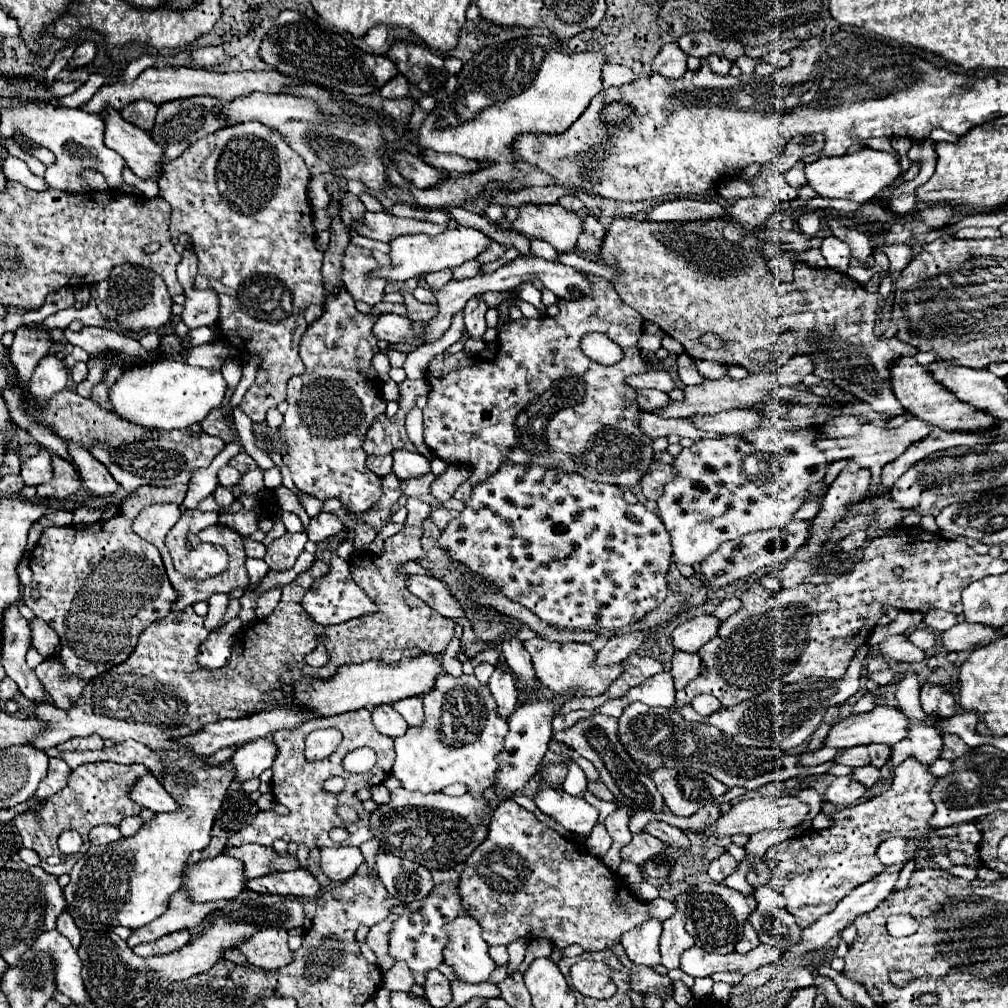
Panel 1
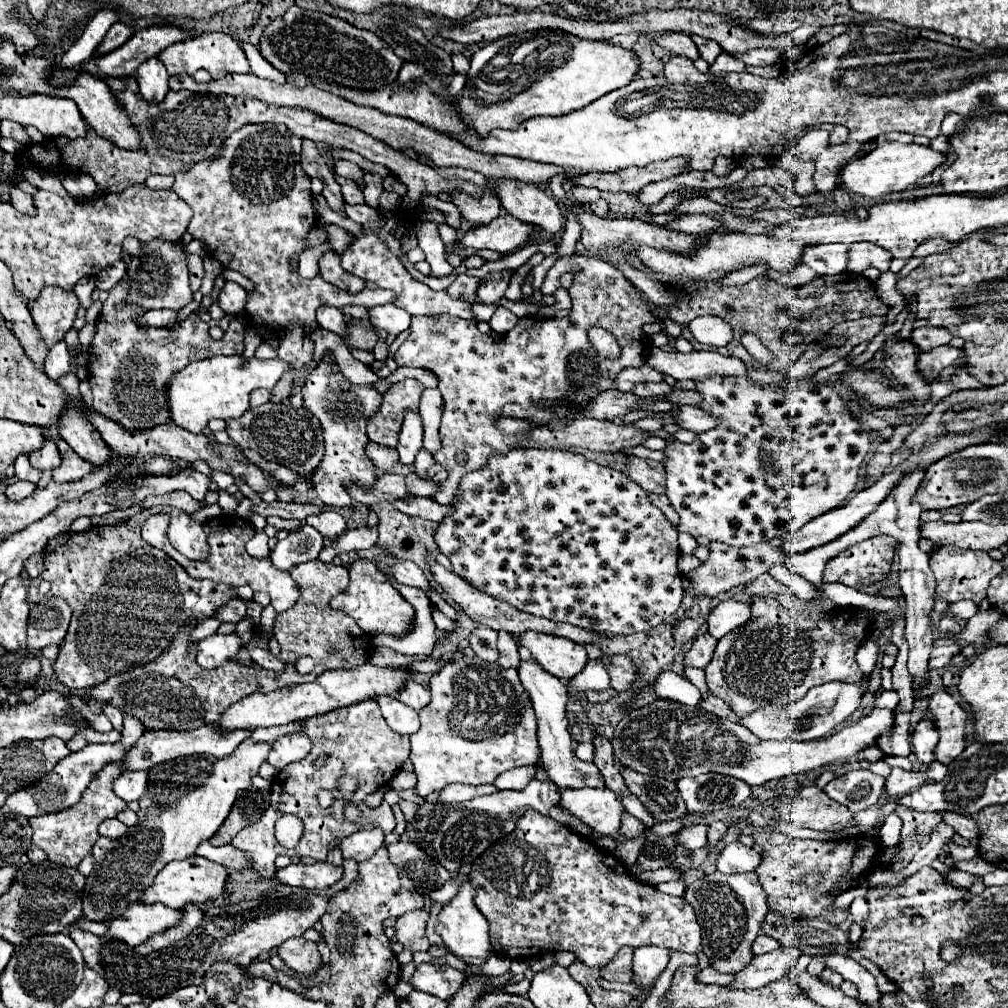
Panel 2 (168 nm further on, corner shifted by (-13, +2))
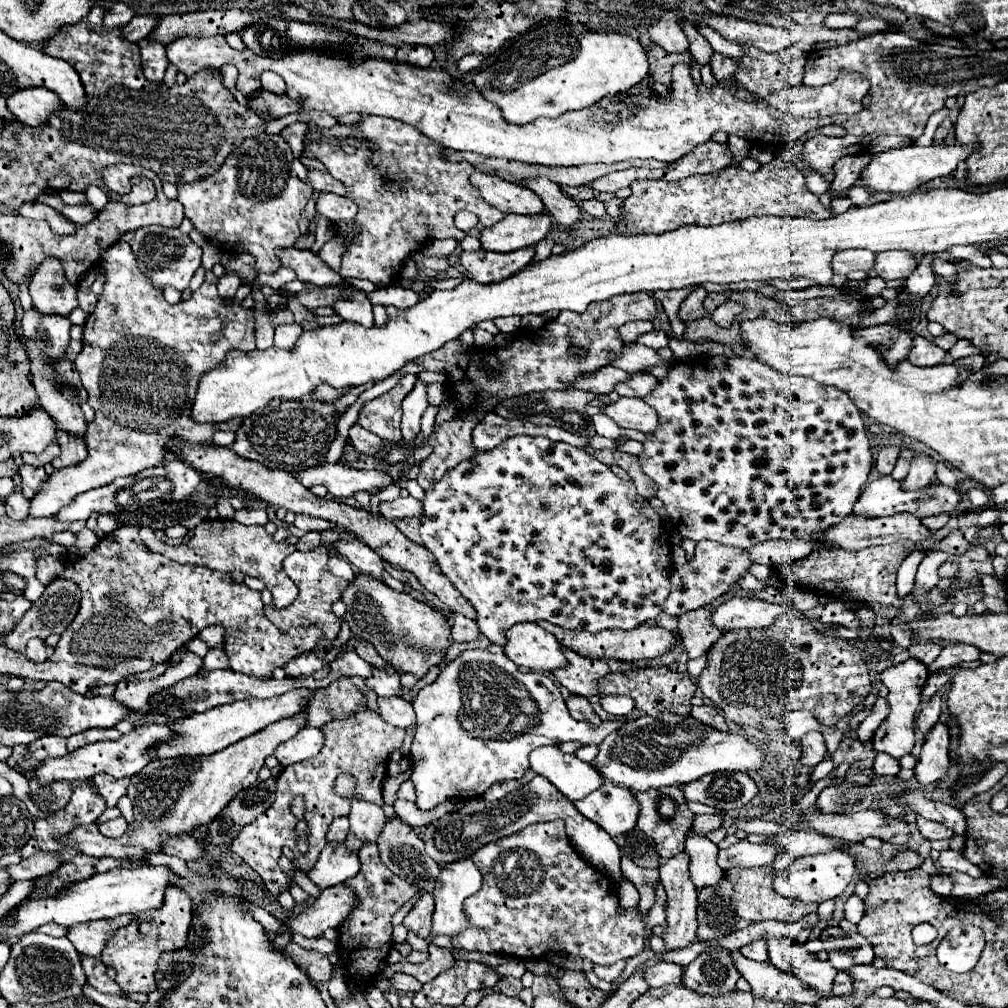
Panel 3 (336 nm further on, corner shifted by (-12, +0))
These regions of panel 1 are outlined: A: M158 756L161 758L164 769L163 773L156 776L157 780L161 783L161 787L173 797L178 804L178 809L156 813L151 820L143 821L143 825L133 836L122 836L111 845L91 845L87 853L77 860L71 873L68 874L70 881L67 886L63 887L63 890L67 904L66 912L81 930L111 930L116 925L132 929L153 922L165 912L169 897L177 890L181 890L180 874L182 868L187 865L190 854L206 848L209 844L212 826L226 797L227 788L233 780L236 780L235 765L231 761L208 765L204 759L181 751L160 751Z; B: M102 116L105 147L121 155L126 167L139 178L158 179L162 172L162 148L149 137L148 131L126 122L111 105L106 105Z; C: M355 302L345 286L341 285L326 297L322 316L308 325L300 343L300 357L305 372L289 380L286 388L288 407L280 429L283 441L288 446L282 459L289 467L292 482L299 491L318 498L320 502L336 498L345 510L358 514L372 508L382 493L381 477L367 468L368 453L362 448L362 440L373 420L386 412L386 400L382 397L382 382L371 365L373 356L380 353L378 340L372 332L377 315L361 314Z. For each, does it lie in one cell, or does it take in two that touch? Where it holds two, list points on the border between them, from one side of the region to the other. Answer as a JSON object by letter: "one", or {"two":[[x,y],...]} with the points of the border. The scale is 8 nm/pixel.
{"A":"one","B":"one","C":"one"}

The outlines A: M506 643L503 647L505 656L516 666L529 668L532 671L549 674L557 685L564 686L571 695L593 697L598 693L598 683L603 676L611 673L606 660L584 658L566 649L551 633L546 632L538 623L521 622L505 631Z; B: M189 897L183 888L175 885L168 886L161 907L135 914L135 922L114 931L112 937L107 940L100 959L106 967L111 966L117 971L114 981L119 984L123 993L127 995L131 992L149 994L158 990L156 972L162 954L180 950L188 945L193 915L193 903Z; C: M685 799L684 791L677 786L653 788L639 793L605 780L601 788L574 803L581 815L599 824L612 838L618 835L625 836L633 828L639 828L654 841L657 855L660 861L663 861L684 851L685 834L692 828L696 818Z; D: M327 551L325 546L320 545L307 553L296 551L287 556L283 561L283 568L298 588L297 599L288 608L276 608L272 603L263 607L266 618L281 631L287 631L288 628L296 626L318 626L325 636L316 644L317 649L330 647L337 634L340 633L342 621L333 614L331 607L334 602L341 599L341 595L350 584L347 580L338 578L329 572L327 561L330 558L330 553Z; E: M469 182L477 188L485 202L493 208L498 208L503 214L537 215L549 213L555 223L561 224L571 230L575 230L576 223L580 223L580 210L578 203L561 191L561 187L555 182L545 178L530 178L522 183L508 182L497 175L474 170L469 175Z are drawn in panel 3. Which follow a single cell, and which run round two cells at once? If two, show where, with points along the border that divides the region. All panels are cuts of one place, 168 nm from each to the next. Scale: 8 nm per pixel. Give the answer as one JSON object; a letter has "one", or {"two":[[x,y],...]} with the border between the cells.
{"A":{"two":[[562,645],[561,650],[565,664],[562,667],[555,667],[549,674]]},"B":"one","C":{"two":[[633,791],[632,793],[639,807],[636,826]]},"D":"one","E":{"two":[[521,185],[528,187],[540,199],[545,211]]}}

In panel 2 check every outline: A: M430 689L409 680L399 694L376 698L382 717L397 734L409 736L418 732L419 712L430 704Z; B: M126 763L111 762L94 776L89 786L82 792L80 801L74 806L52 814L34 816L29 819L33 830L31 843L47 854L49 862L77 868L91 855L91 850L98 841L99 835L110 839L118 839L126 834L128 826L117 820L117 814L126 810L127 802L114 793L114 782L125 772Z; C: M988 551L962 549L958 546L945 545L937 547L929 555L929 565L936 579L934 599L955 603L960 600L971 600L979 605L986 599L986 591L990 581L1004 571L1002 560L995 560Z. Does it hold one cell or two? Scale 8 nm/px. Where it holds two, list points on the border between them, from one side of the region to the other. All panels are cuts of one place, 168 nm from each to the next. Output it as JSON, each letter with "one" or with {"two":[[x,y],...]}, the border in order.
{"A":{"two":[[395,697],[407,704],[418,712]]},"B":{"two":[[116,818],[106,819],[97,828],[99,834]]},"C":"one"}

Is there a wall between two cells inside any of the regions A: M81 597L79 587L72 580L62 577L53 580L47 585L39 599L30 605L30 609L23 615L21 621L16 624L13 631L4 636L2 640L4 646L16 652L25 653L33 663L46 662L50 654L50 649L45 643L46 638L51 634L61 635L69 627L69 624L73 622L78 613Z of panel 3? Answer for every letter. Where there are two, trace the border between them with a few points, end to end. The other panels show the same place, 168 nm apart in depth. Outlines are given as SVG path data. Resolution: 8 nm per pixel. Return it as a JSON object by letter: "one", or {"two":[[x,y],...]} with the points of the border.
{"A":{"two":[[44,641],[32,637],[26,643],[24,652]]}}

